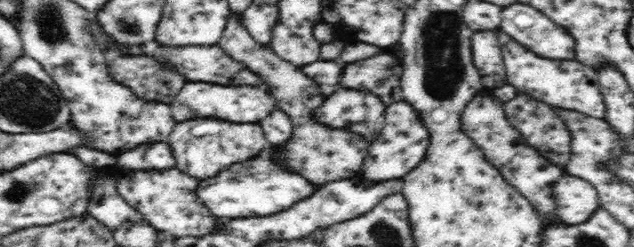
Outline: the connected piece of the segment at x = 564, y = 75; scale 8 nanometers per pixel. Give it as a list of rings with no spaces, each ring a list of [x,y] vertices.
[[[499,29],[495,31],[498,31],[498,41],[506,70],[505,82],[517,88],[519,93],[531,94],[537,100],[543,100],[551,106],[582,112],[587,116],[604,120],[606,106],[595,69],[575,60],[539,58],[505,32]]]

